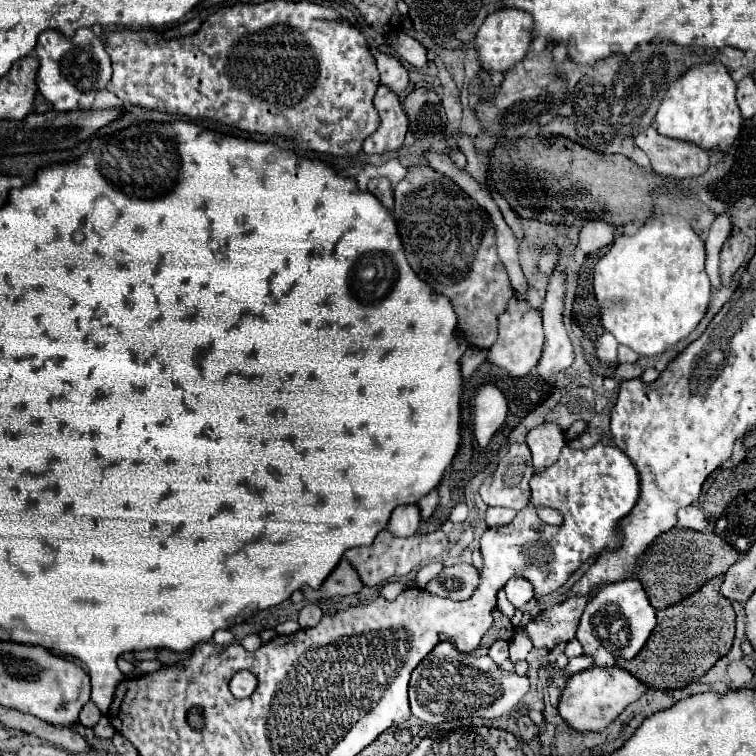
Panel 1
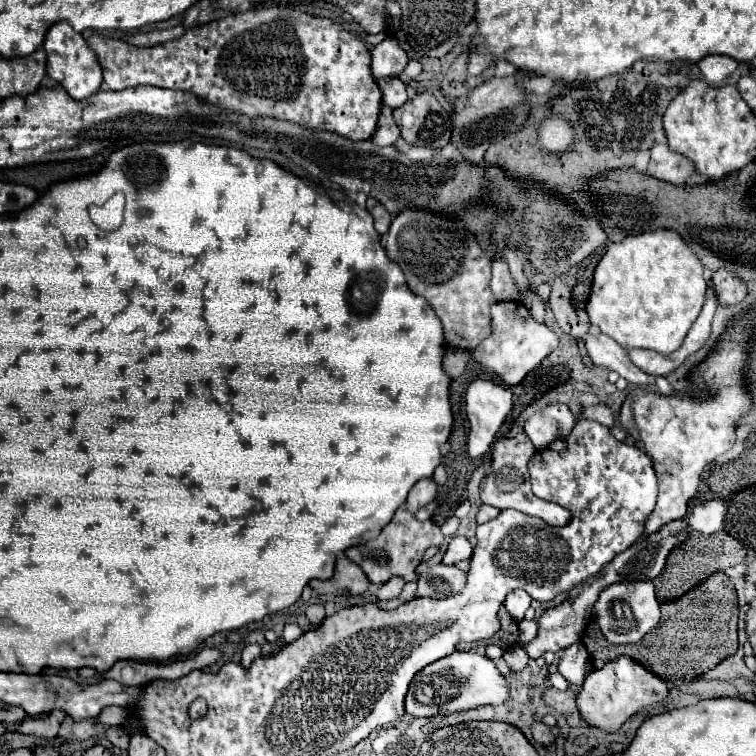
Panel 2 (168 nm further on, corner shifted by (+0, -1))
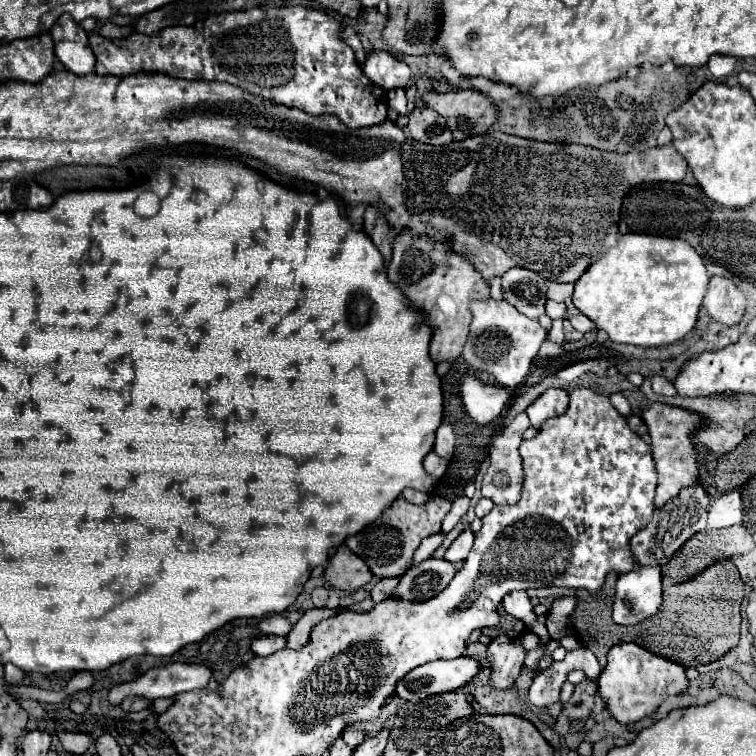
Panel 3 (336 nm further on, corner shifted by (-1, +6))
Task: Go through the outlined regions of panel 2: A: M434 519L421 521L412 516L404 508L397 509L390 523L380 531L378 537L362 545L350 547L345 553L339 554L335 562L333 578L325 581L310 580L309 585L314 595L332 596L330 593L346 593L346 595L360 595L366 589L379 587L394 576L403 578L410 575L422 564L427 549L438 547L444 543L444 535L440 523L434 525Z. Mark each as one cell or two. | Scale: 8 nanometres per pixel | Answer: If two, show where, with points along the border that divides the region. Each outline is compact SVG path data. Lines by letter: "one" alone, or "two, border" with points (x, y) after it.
A: two, border (343, 553), (361, 569), (372, 586)

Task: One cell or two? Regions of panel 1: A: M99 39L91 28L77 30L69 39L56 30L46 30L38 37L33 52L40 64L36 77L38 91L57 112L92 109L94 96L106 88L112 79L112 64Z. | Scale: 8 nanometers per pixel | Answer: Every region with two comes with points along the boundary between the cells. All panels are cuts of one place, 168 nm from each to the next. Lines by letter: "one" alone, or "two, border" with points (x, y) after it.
A: one

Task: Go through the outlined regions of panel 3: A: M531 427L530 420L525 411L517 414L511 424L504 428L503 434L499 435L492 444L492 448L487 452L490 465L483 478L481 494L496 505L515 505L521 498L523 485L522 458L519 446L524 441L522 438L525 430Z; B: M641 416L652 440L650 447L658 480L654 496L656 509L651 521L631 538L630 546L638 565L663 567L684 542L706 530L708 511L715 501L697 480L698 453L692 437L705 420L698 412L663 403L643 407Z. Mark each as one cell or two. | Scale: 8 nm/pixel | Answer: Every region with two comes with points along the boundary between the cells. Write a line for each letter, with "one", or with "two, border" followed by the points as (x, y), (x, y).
A: one
B: two, border (696, 481), (683, 487), (674, 497), (656, 508)

